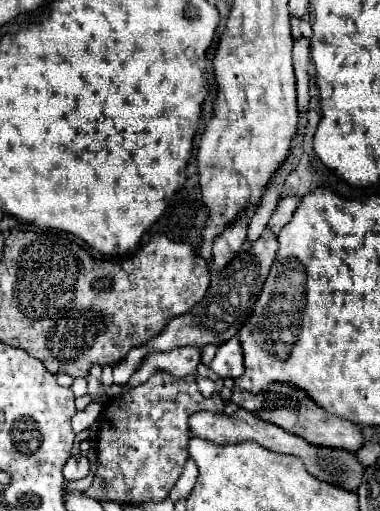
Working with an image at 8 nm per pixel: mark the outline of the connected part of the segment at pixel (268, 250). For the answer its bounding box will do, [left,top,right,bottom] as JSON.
[114,227,278,385]

